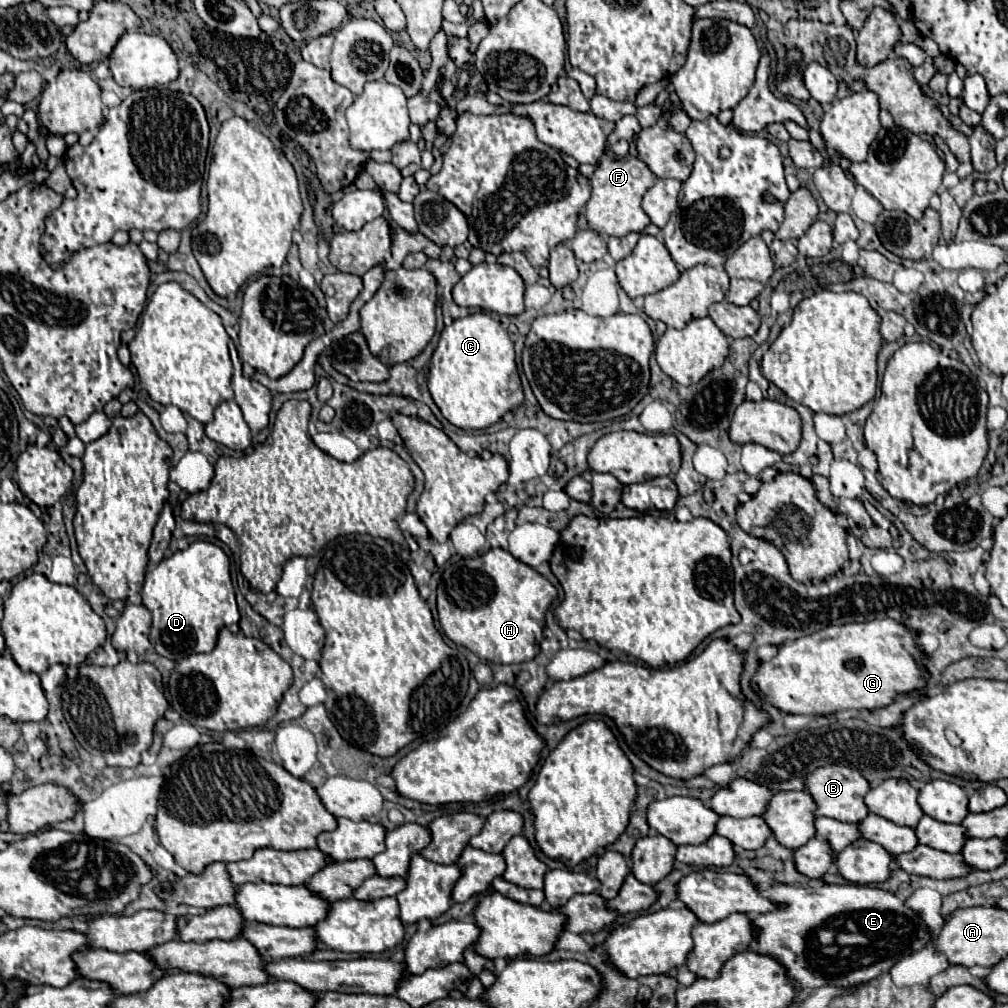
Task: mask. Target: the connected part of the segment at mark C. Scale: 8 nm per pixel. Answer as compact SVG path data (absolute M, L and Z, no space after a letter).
M486 312L454 320L442 330L430 364L428 388L442 416L462 430L486 430L524 402L514 344L500 320Z

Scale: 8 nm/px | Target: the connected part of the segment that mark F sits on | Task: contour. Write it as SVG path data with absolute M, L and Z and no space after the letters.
M606 150L602 154L594 174L590 176L592 198L584 210L588 228L592 228L594 232L598 232L602 236L616 236L616 238L622 238L630 232L642 234L644 228L650 224L650 218L642 210L640 202L642 202L644 192L648 188L652 188L654 182L656 182L656 176L650 172L650 168L640 158L630 156L630 154L616 156L610 150Z

